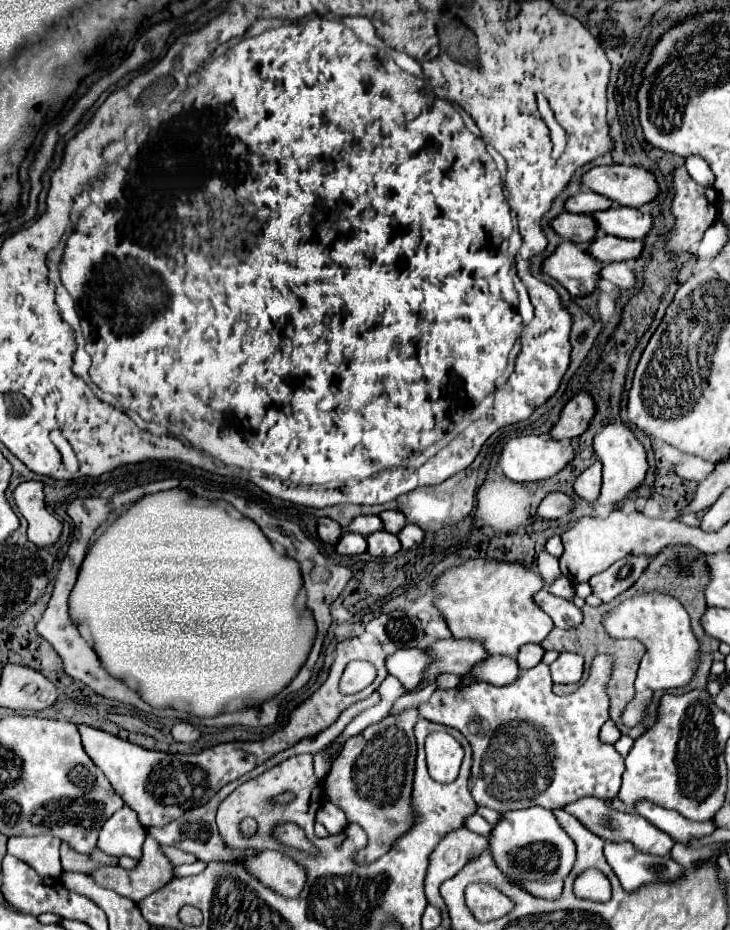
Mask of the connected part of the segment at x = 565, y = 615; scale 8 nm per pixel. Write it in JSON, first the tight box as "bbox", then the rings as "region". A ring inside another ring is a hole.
{"bbox":[533,588,583,628],"region":[[[545,588],[535,592],[533,600],[543,612],[547,612],[551,616],[551,620],[557,628],[575,628],[583,620],[581,610],[573,602],[569,602],[565,598],[557,598],[557,596],[549,594]]]}

